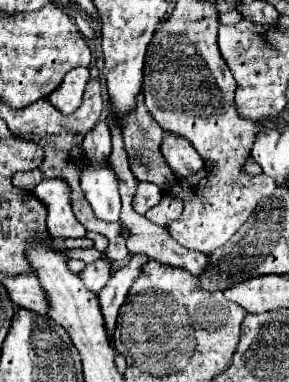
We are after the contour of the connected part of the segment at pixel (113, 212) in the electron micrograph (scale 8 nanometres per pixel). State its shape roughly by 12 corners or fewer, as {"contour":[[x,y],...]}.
{"contour":[[83,146],[73,148],[81,192],[93,214],[117,222],[119,182],[109,160],[93,164]]}

